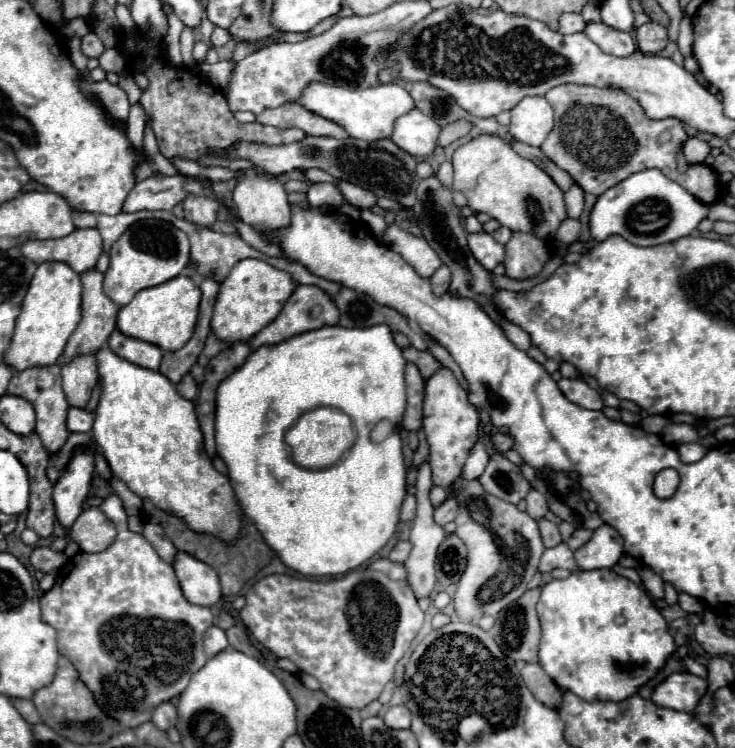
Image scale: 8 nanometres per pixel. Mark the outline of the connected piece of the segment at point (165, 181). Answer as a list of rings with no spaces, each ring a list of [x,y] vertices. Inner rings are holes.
[[[182,174],[176,176],[152,176],[142,182],[136,182],[128,194],[122,212],[140,212],[140,210],[172,210],[186,194],[202,194],[204,184],[188,180]]]

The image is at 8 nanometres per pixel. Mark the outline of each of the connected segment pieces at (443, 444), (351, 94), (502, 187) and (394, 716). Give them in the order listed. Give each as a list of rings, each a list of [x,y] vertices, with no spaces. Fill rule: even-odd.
[[[440,366],[428,380],[426,380],[426,398],[424,398],[424,432],[430,444],[430,468],[432,468],[432,482],[436,486],[448,488],[464,468],[470,448],[478,436],[478,412],[468,402],[466,390],[460,386],[452,370]]]
[[[308,84],[308,88],[304,88],[304,96],[298,102],[310,112],[340,124],[352,138],[366,142],[390,138],[394,120],[414,108],[414,100],[402,84],[378,84],[376,88],[364,88],[360,92],[350,88],[336,88],[332,84]]]
[[[482,134],[466,144],[462,144],[454,154],[452,154],[452,164],[454,164],[454,190],[460,190],[468,198],[468,206],[478,214],[488,214],[490,218],[498,220],[502,226],[510,230],[520,230],[520,232],[534,232],[540,238],[552,238],[560,226],[562,220],[566,220],[566,208],[564,208],[564,194],[562,190],[552,182],[552,178],[538,168],[534,162],[522,158],[516,154],[510,146],[508,140],[504,140],[498,134]]]
[[[394,706],[390,708],[384,716],[384,724],[388,724],[390,728],[410,728],[410,712],[404,706]]]

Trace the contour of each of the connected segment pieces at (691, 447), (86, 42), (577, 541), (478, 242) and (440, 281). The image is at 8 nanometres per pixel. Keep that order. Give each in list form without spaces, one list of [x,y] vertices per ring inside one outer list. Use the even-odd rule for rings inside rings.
[[[698,442],[680,444],[678,452],[680,452],[680,458],[682,458],[682,462],[686,462],[686,464],[692,464],[692,462],[698,462],[698,460],[704,456],[704,446],[702,446],[702,444],[698,444]]]
[[[90,32],[90,34],[86,34],[86,36],[82,38],[80,48],[82,48],[82,54],[84,54],[86,58],[98,58],[98,56],[104,52],[104,44],[102,44],[102,40],[100,40],[94,32]]]
[[[578,528],[578,530],[574,530],[574,534],[570,536],[570,540],[568,540],[568,546],[572,548],[572,550],[578,550],[580,546],[584,546],[586,542],[588,542],[588,538],[590,538],[590,530],[584,530],[584,528]]]
[[[480,232],[480,234],[470,234],[468,236],[468,246],[474,254],[474,258],[488,270],[492,272],[502,260],[504,260],[504,246],[498,244],[490,234]]]
[[[442,264],[434,274],[432,274],[432,290],[434,290],[434,294],[438,294],[438,296],[442,296],[446,290],[448,290],[448,286],[450,286],[450,268],[446,266],[446,264]]]

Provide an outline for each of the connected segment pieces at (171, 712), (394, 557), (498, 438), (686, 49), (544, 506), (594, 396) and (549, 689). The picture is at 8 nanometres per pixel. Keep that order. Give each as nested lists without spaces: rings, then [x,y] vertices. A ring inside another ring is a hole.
[[[164,702],[164,704],[160,704],[156,710],[154,710],[154,714],[152,714],[152,724],[156,726],[156,728],[160,728],[160,730],[168,730],[168,728],[172,728],[174,724],[176,724],[176,708],[170,704],[170,702]]]
[[[398,542],[398,544],[390,550],[388,558],[390,558],[392,562],[400,562],[400,564],[402,564],[402,562],[408,558],[410,548],[412,548],[412,544],[410,544],[410,542]]]
[[[498,432],[498,434],[492,434],[490,440],[492,440],[492,450],[494,450],[494,452],[506,452],[506,450],[510,450],[512,444],[514,444],[514,440],[512,440],[510,436],[500,434],[500,432]]]
[[[682,18],[682,22],[680,22],[678,48],[684,58],[692,56],[692,22],[690,22],[690,18]]]
[[[532,488],[532,490],[528,492],[528,496],[526,496],[526,502],[528,502],[526,512],[528,512],[534,520],[540,520],[540,518],[546,516],[546,512],[548,512],[548,502],[544,500],[544,496],[542,496],[540,492],[536,492],[536,490]]]
[[[562,378],[558,382],[558,386],[560,386],[560,390],[564,392],[564,396],[570,402],[574,402],[574,404],[586,408],[586,410],[602,410],[602,406],[604,406],[600,394],[594,388],[590,388],[584,380],[568,380],[568,378]]]
[[[526,664],[520,674],[524,684],[528,684],[528,690],[536,696],[536,700],[546,704],[548,708],[558,708],[562,704],[562,690],[556,688],[554,680],[538,664]]]

